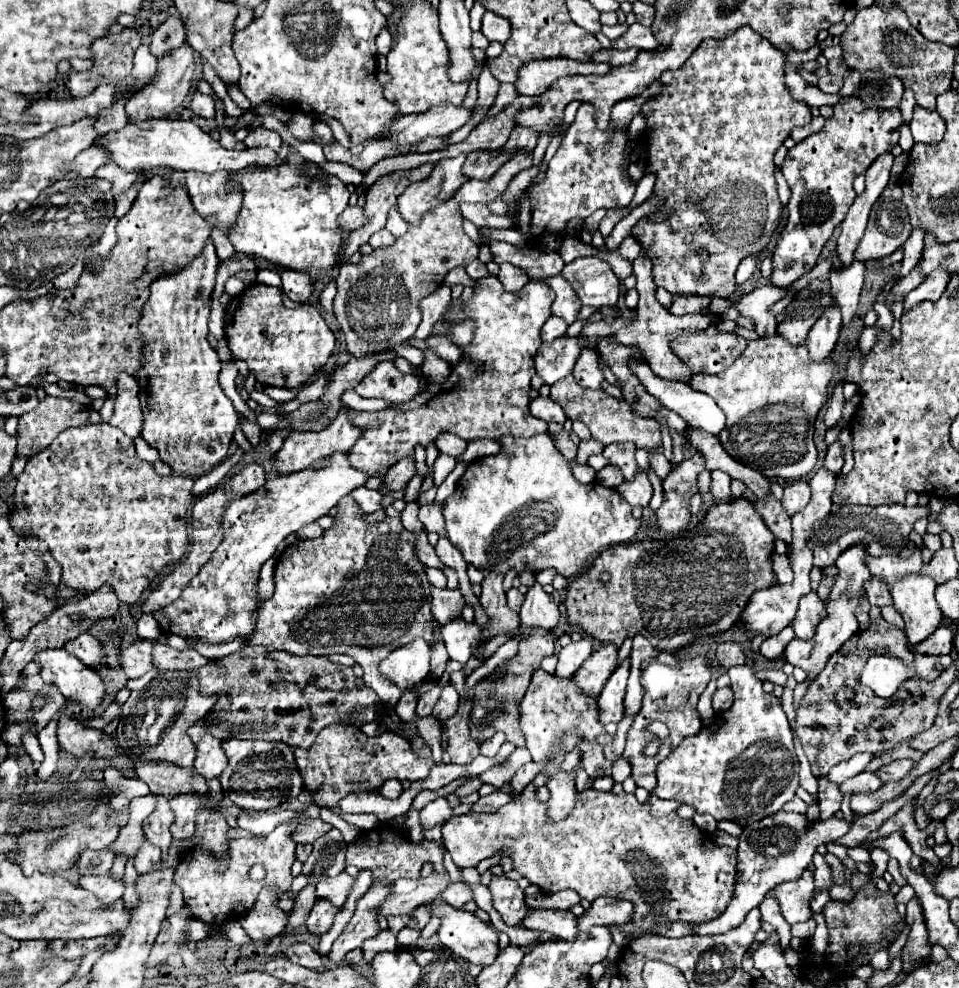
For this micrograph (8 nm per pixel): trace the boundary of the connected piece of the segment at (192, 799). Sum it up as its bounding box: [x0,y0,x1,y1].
[169,791,201,839]

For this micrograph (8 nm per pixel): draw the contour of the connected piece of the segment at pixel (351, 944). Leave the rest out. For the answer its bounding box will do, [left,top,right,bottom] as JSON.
[329,879,389,963]

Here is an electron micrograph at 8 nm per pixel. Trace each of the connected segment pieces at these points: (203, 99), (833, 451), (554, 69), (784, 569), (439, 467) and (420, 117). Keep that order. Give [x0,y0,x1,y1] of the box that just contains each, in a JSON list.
[[191,91,215,121],[823,441,845,475],[515,59,611,95],[773,553,793,585],[435,453,457,485],[389,105,473,153]]

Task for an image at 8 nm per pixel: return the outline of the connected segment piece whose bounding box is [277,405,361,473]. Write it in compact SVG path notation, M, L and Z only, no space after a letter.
M341 405L335 421L323 431L305 431L305 433L291 431L289 437L285 439L281 451L277 453L277 469L283 473L291 473L291 471L305 469L335 451L349 451L353 447L353 443L357 443L357 439L361 437L361 427L353 427L353 423L349 421L349 411L351 409L347 405Z

